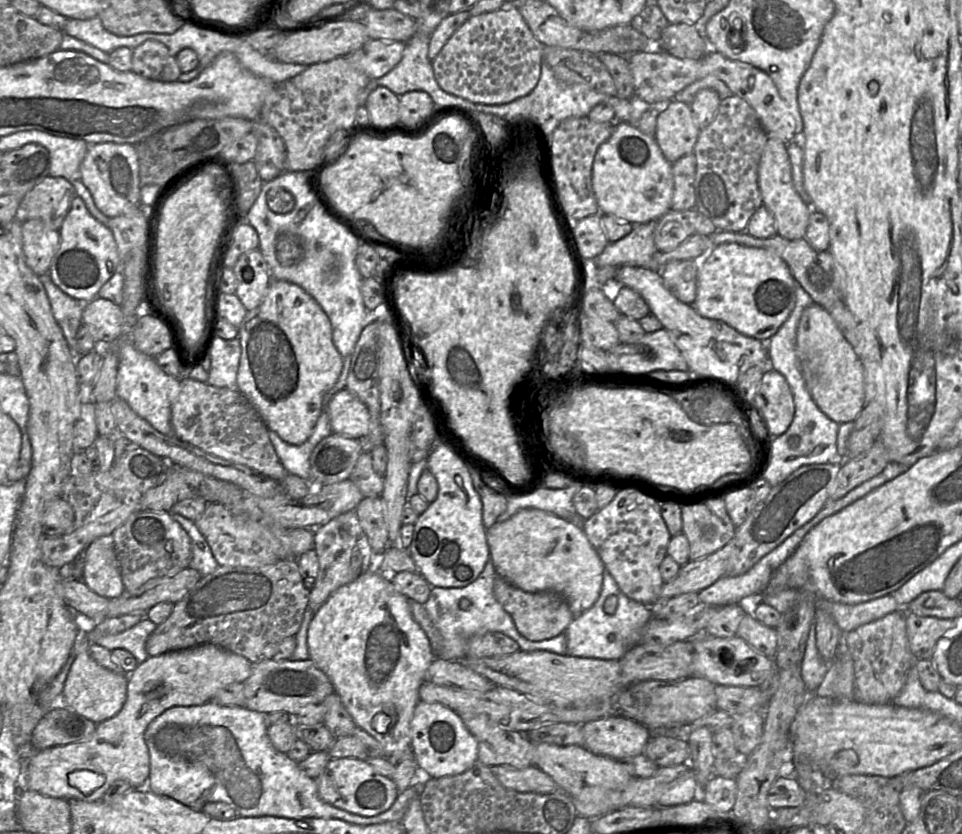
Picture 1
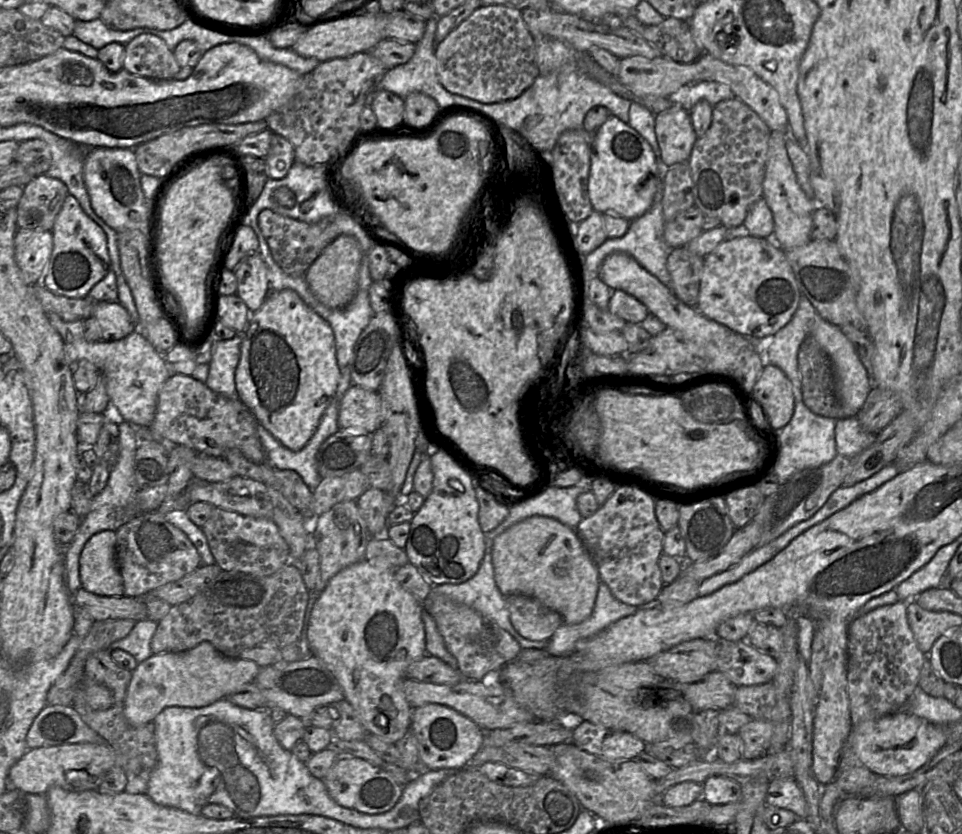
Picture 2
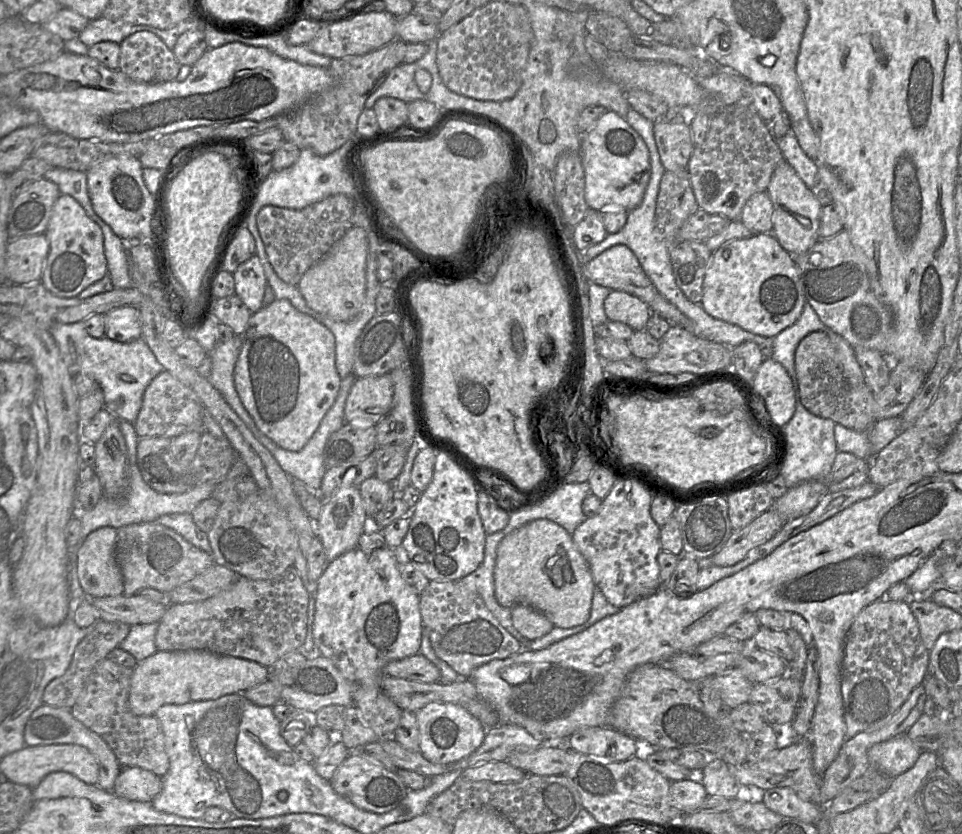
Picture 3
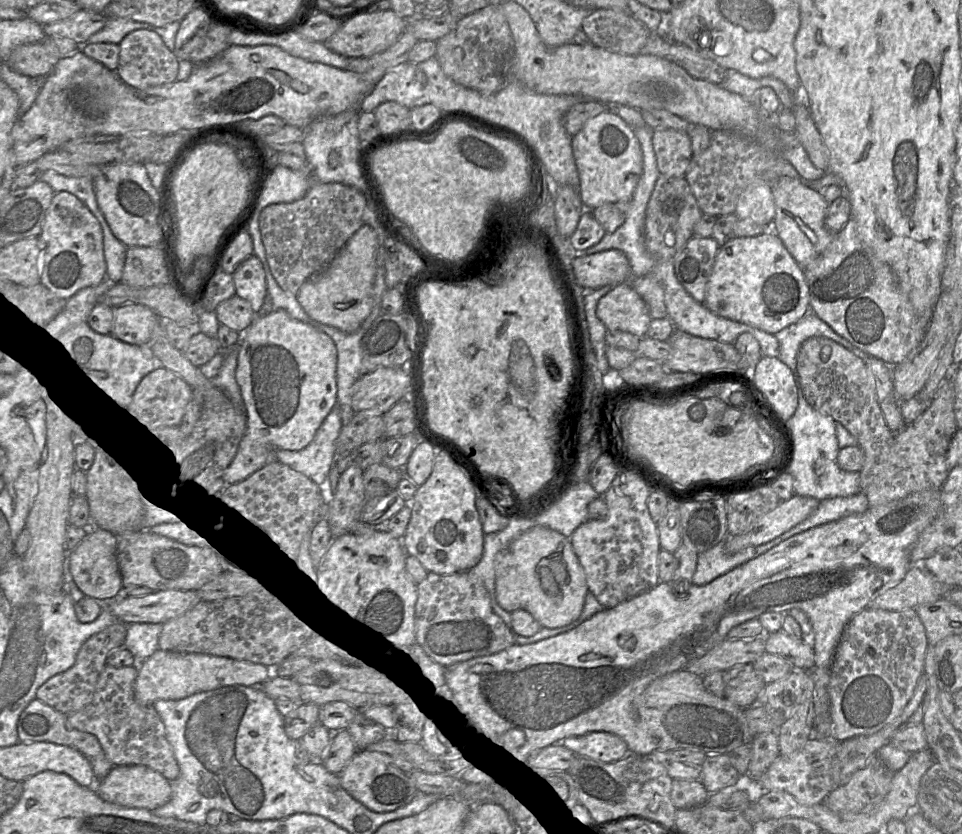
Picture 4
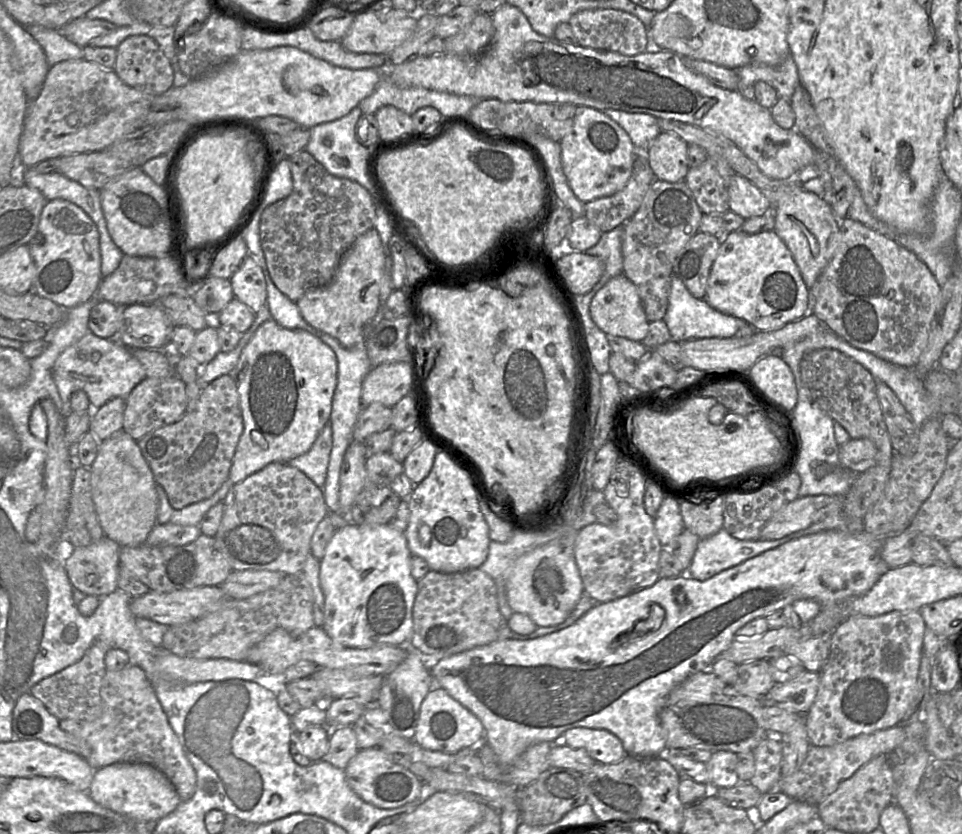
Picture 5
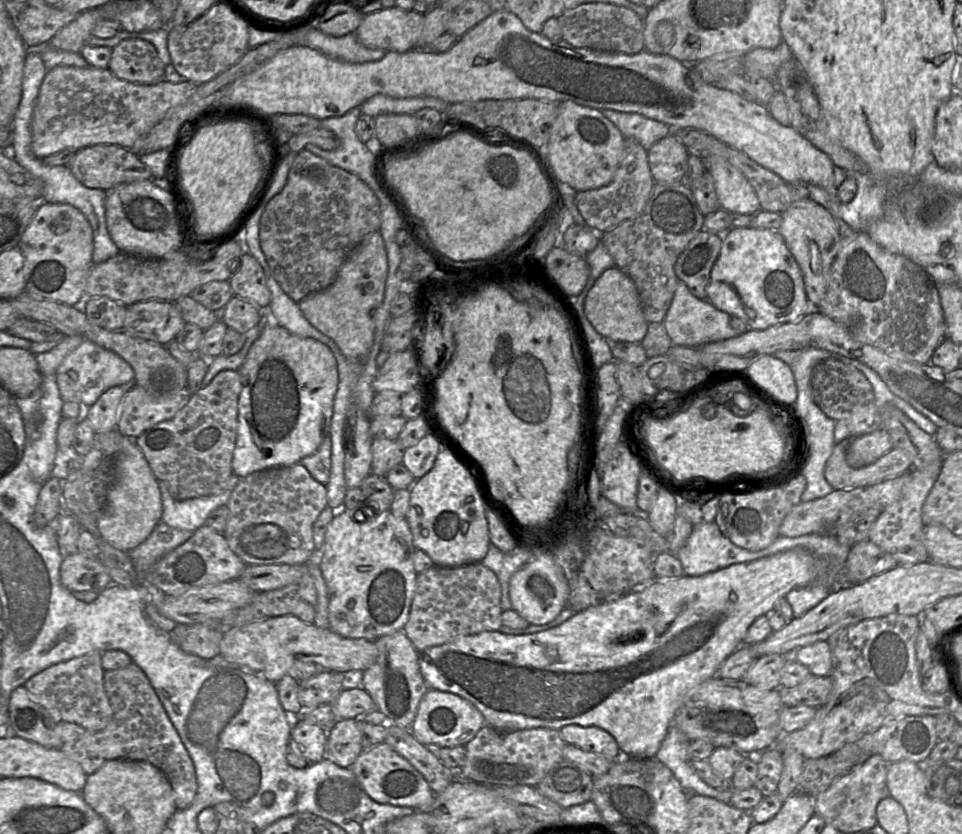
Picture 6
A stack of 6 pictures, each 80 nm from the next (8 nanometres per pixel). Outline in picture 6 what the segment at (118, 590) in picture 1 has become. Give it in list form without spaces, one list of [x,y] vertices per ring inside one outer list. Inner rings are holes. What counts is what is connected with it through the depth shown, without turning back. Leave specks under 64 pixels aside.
[[[75,552],[67,555],[60,567],[62,585],[71,592],[100,593],[112,584],[107,568],[97,559]]]

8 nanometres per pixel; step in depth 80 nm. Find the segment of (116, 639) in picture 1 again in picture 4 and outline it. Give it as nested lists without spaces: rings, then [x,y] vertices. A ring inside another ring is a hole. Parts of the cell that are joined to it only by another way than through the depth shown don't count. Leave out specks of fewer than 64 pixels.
[[[133,623],[127,625],[127,635],[124,648],[134,656],[135,665],[140,666],[143,661],[152,656],[159,647],[159,636],[163,624]]]

